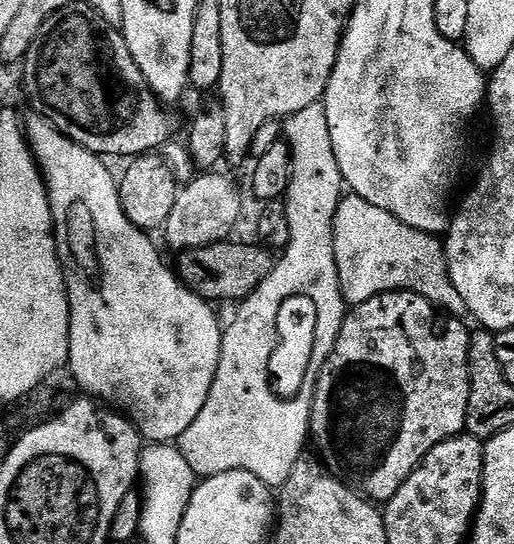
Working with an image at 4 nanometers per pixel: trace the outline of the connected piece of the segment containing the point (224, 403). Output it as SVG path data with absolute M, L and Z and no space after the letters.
M318 103L311 107L303 107L303 111L295 111L290 117L283 121L283 139L289 145L291 151L291 179L285 192L283 202L286 209L287 224L290 228L289 242L283 248L283 252L276 258L271 275L255 287L255 291L250 297L236 306L237 314L233 317L230 325L224 326L221 334L221 358L215 379L211 383L211 391L207 395L207 403L203 403L203 411L195 418L195 423L183 431L179 442L179 448L183 459L191 463L191 471L198 478L214 477L223 475L227 471L247 471L255 475L260 481L270 487L280 487L285 484L285 480L291 475L297 461L302 460L305 449L305 440L310 440L309 416L313 406L313 392L317 389L317 379L321 376L321 369L325 366L325 360L333 353L333 348L337 342L337 336L341 330L341 324L345 322L347 304L340 291L339 275L336 273L335 252L332 246L332 225L335 219L336 208L347 186L343 175L339 171L339 159L335 159L335 151L331 147L331 131L327 123L327 111L324 104Z

